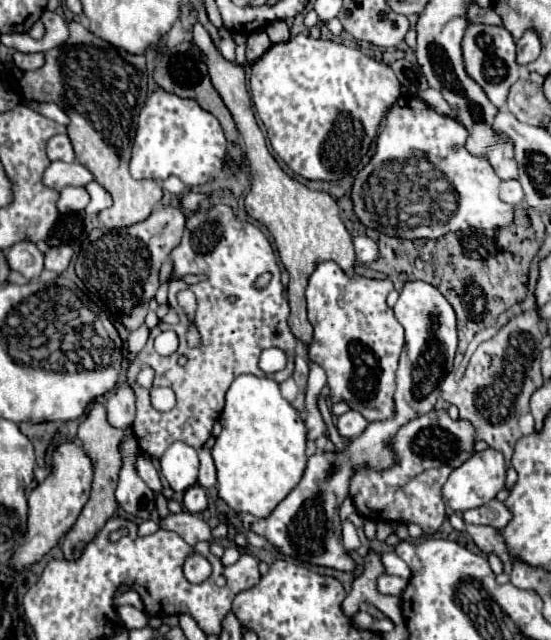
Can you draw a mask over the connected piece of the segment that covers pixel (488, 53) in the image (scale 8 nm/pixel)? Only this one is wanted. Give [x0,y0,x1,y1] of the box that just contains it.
[463,24,521,108]

